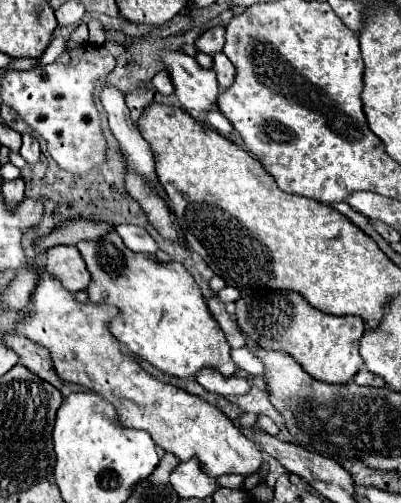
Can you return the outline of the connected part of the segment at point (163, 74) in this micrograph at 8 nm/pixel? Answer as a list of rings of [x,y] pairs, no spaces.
[[[160,71],[154,75],[152,79],[152,85],[162,93],[162,95],[170,95],[174,93],[174,85],[172,85],[172,79],[168,77],[168,71]]]

